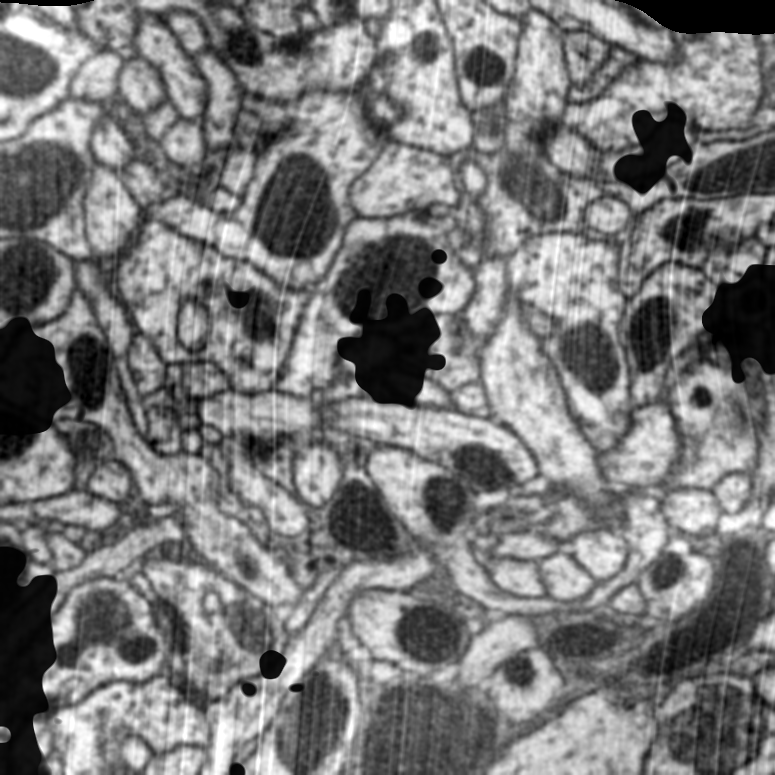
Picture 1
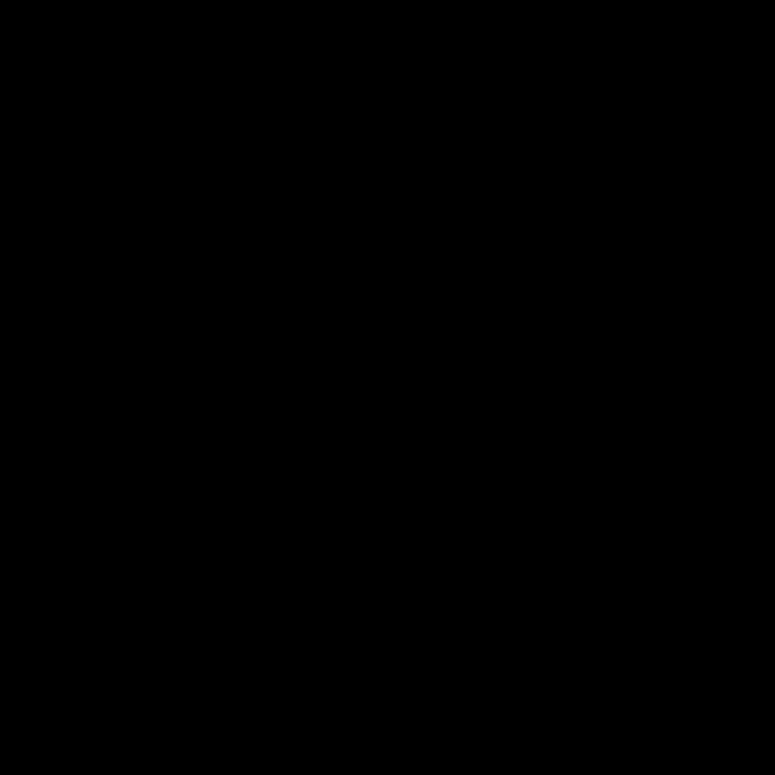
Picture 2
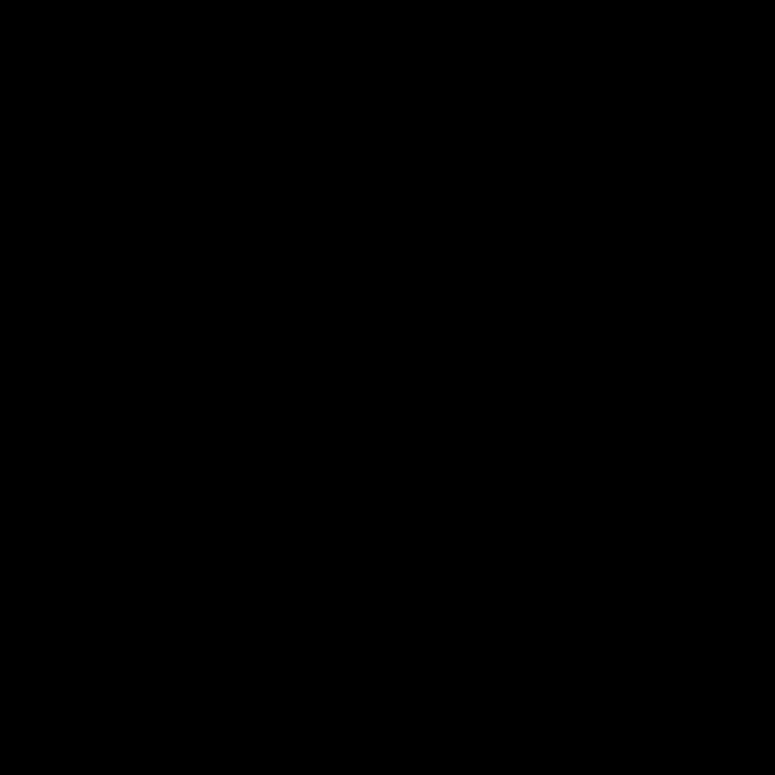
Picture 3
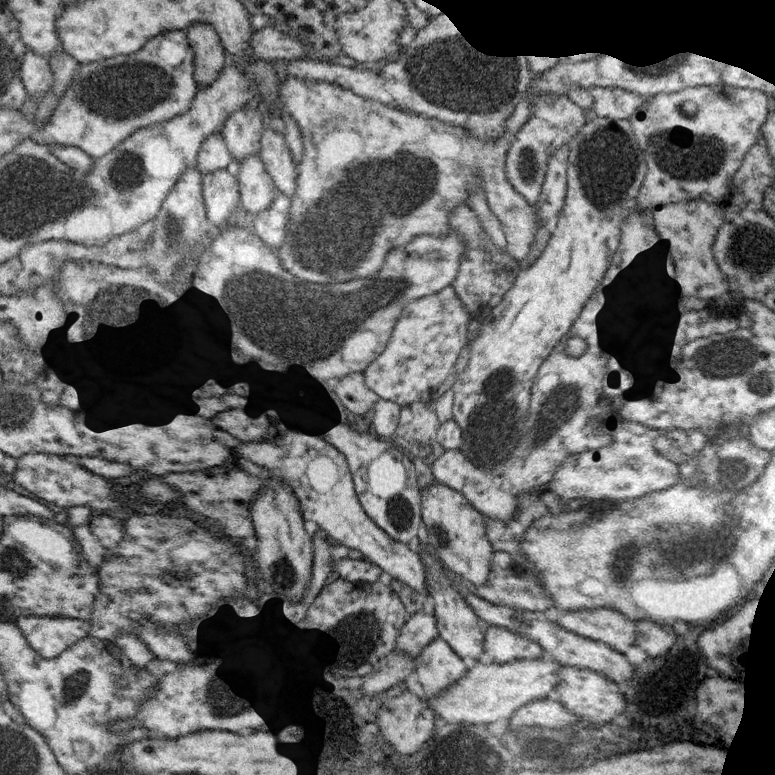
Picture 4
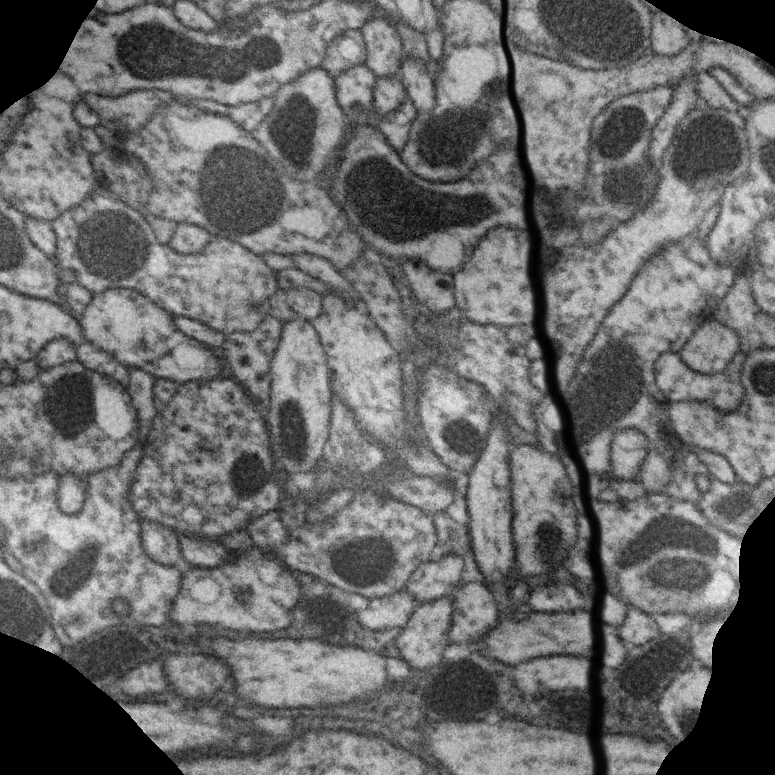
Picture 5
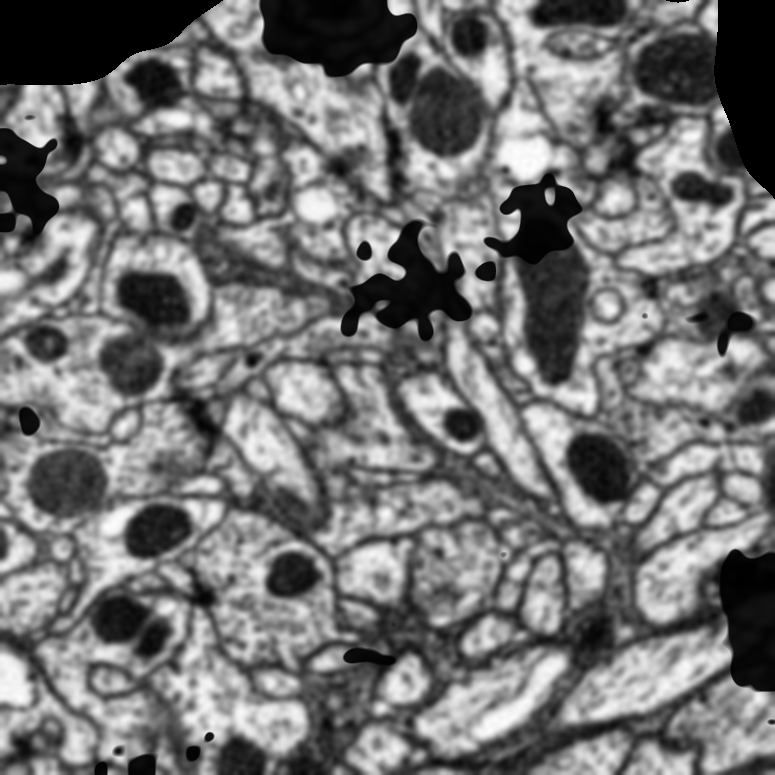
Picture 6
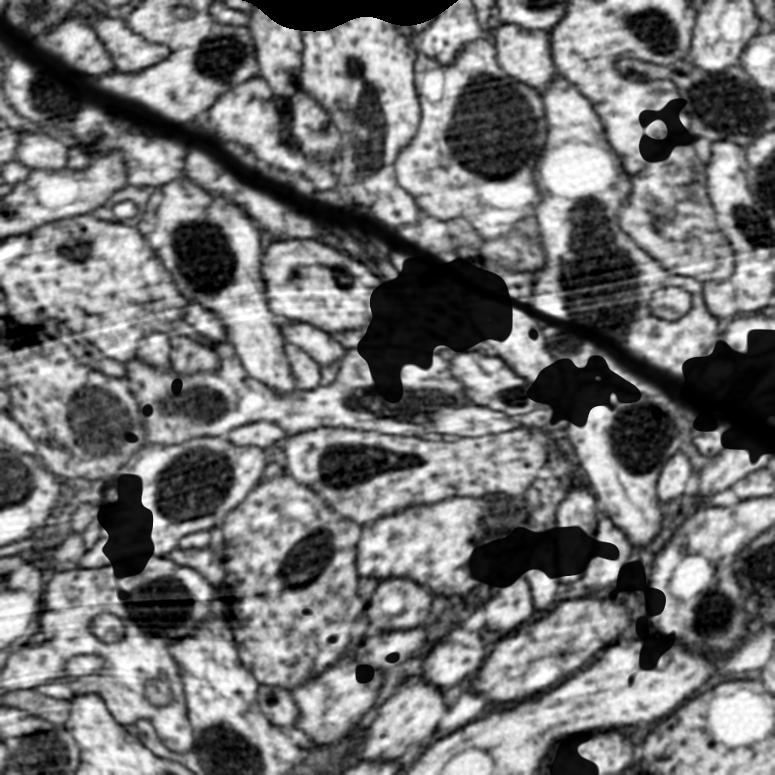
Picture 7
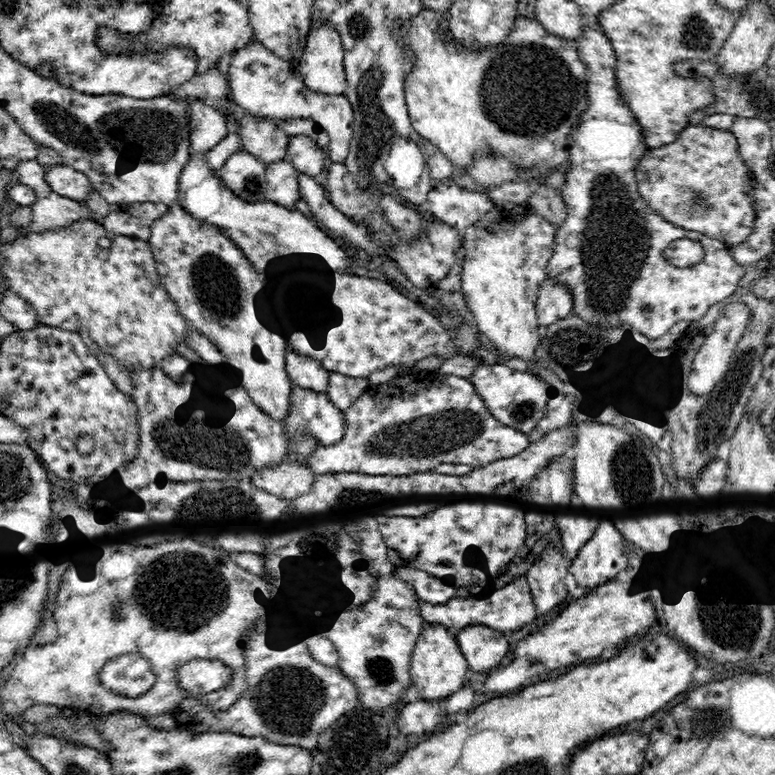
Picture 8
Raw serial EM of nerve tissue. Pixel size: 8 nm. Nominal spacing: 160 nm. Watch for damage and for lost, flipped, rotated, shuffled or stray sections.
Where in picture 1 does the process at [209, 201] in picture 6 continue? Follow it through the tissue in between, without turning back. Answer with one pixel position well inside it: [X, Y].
[184, 141]

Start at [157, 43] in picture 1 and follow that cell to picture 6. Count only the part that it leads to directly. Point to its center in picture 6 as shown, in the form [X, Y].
[230, 167]

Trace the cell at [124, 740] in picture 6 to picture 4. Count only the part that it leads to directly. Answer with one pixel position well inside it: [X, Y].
[34, 572]

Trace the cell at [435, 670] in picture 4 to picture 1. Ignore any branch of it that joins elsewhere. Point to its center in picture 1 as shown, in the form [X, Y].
[516, 576]

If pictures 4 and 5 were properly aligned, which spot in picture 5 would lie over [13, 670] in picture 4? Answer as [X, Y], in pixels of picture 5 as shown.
[30, 522]

